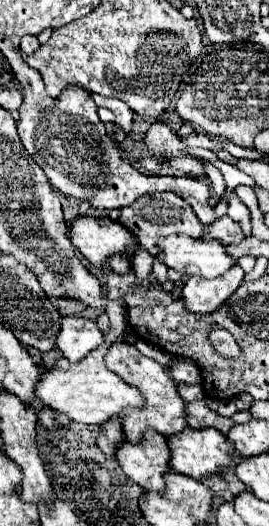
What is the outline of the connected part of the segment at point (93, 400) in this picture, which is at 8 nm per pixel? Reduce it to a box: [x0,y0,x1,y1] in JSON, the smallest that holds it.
[36,330,144,426]

